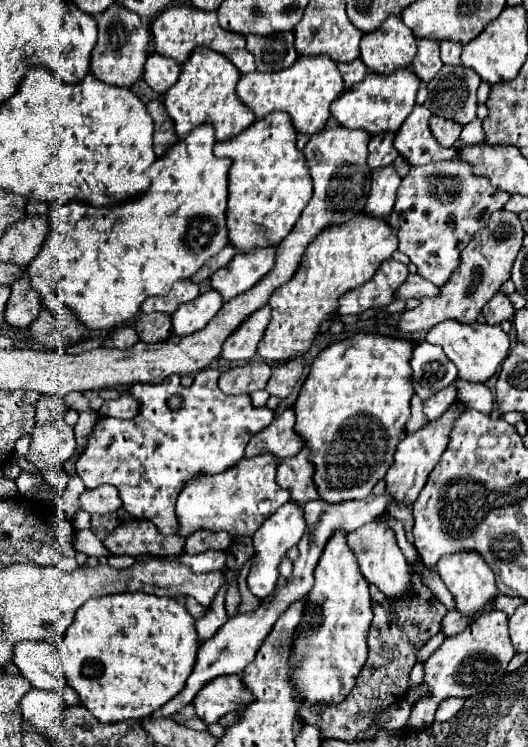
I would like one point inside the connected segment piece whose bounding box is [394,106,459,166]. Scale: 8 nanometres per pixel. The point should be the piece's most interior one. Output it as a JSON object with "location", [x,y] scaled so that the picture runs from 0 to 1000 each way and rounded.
{"location":[786,191]}

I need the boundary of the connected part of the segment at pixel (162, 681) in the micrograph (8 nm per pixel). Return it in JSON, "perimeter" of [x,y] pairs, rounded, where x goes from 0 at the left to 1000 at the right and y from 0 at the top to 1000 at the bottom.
{"perimeter":[[[235,793],[155,809],[106,870],[155,945],[205,969],[269,964],[326,937],[364,902],[375,865],[367,827],[345,803]]]}

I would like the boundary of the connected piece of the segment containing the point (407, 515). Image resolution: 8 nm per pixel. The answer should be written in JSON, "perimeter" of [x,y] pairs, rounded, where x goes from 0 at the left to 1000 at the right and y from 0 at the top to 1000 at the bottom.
{"perimeter":[[[742,675],[742,677],[735,680],[735,688],[746,691],[750,696],[758,696],[758,699],[765,701],[769,720],[780,726],[780,723],[784,723],[784,720],[780,720],[780,701],[784,701],[784,699],[780,699],[780,677],[769,677],[769,675],[761,675],[761,677],[750,675],[750,677],[746,677],[746,675]]]}

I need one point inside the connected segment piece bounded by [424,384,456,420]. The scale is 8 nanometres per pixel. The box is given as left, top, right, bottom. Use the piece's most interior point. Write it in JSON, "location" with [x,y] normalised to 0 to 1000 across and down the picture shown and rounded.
{"location":[831,538]}

